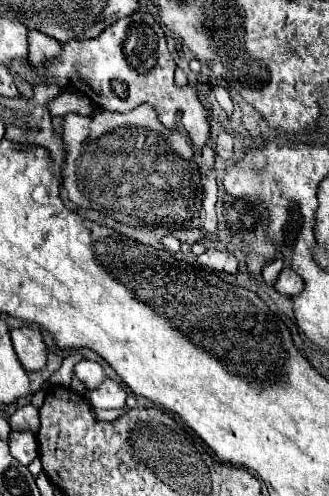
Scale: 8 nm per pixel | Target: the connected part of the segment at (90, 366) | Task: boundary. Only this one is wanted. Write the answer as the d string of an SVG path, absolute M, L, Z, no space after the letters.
M79 361L75 365L75 375L77 379L91 391L91 389L97 389L103 381L105 381L105 373L103 373L103 367L95 361Z

